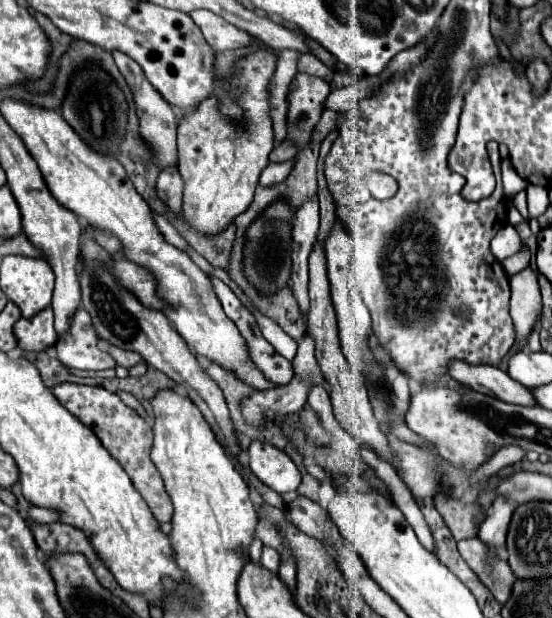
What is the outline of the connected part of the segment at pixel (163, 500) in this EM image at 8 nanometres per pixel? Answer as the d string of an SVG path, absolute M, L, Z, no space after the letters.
M59 384L53 388L53 394L57 400L75 416L79 418L85 426L89 426L101 444L109 450L109 454L123 466L123 470L131 476L133 486L137 492L143 496L155 518L163 522L171 522L173 518L173 504L169 494L165 492L163 480L159 470L155 470L155 464L149 458L151 446L153 446L153 432L151 426L129 406L125 406L117 394L107 392L105 388L99 386L79 386L79 384Z

